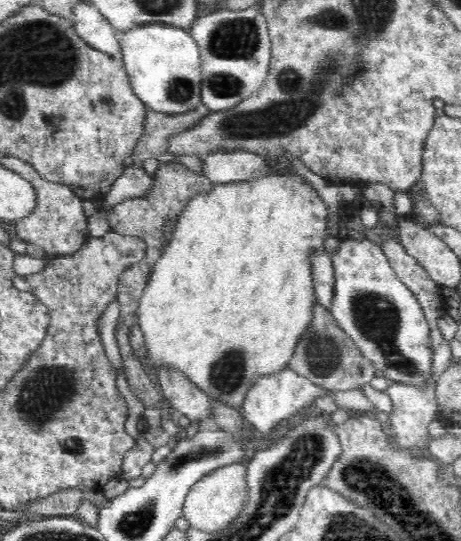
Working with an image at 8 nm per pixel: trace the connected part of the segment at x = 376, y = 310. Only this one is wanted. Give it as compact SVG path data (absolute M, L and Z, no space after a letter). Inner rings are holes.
M341 239L338 252L332 257L334 294L330 313L339 327L355 343L360 355L371 361L372 367L381 371L392 383L407 384L415 389L427 389L433 377L433 344L431 329L421 303L397 276L383 250L369 240Z

